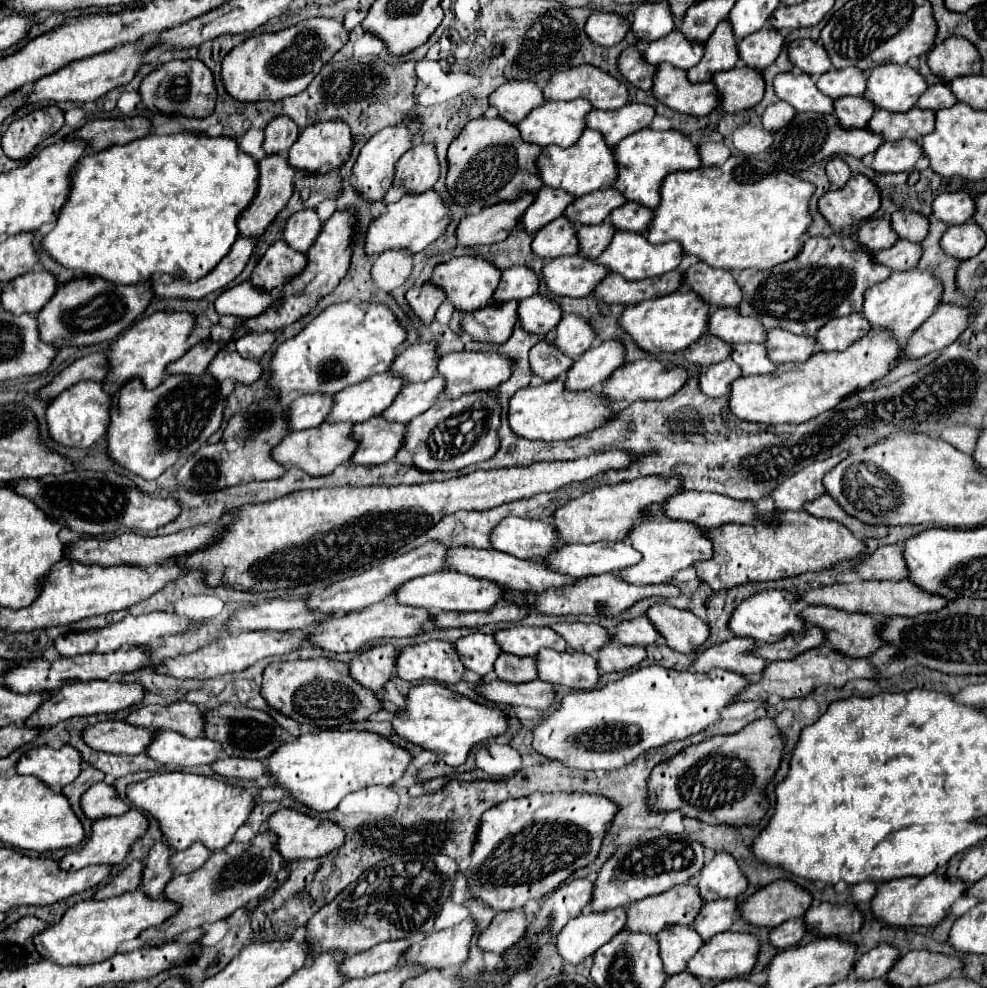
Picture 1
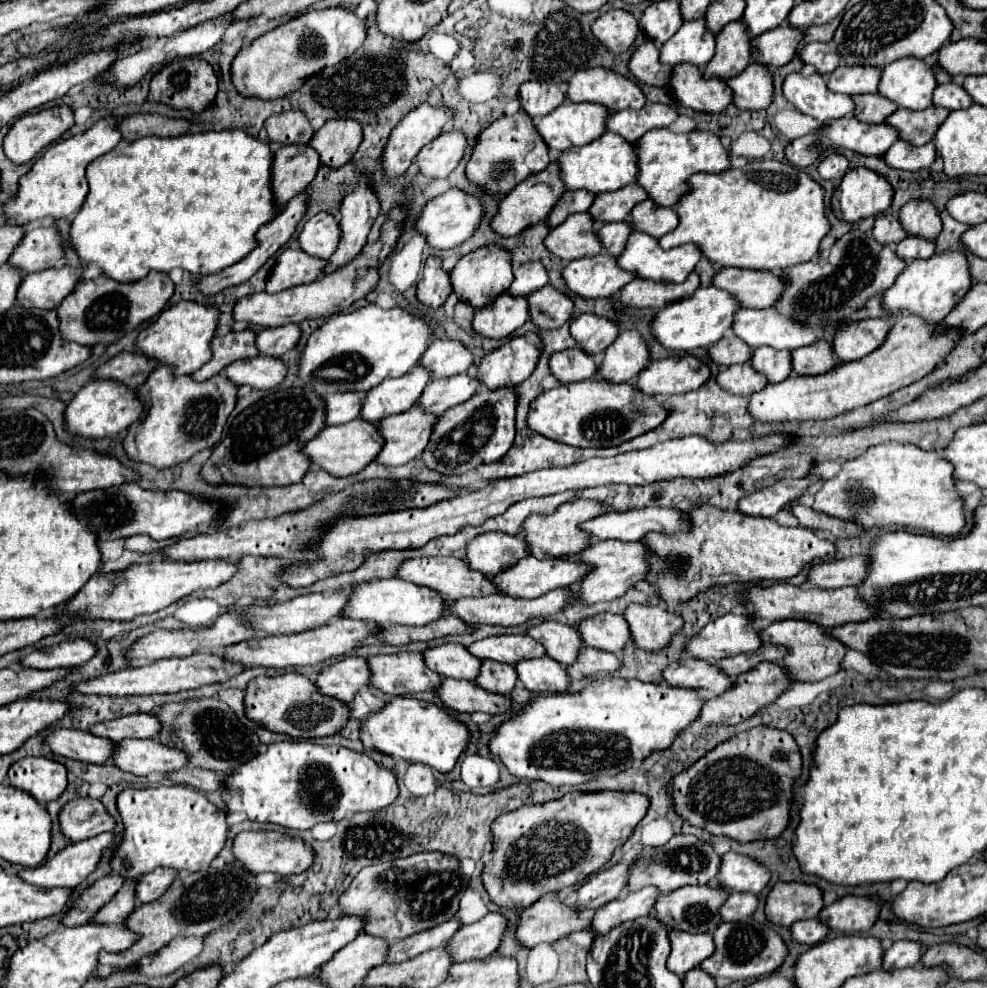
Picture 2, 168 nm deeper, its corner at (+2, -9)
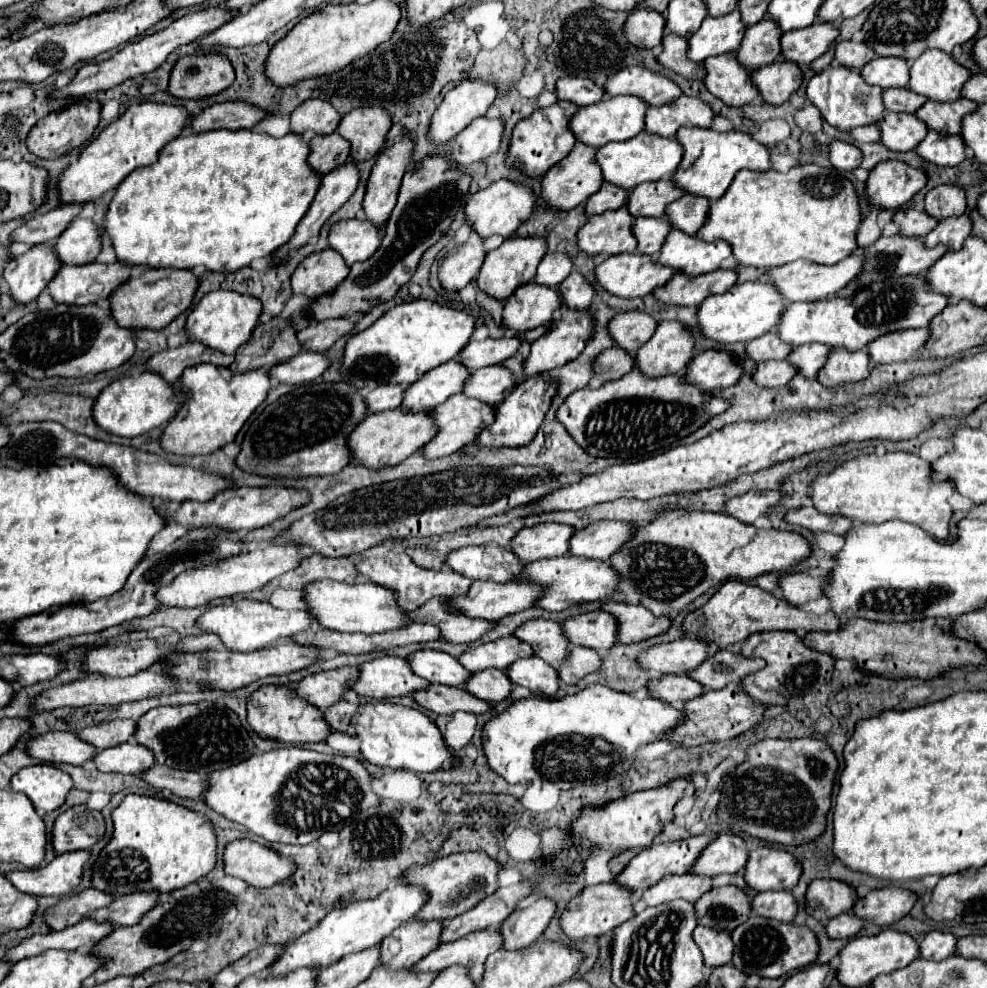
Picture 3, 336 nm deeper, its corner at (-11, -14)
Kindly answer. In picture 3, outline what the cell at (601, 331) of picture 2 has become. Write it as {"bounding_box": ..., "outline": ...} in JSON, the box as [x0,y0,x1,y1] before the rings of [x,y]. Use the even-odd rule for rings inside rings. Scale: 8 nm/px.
{"bounding_box":[607,311,657,355],"outline":[[[633,311],[633,313],[617,313],[609,321],[607,331],[619,349],[633,355],[653,335],[655,327],[657,321],[651,315]]]}

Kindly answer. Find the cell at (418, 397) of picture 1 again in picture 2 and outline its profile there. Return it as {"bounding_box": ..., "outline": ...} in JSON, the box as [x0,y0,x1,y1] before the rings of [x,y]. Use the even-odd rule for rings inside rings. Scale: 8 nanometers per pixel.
{"bounding_box":[418,374,480,416],"outline":[[[468,374],[436,378],[426,386],[426,390],[422,392],[422,400],[418,400],[418,404],[424,410],[430,410],[440,416],[448,408],[470,400],[478,392],[478,388],[480,382],[476,378],[470,378]]]}

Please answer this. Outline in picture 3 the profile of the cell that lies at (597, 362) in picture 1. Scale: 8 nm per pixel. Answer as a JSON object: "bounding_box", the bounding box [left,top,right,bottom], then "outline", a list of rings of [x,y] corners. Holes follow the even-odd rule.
{"bounding_box":[635,321,693,377],"outline":[[[663,321],[657,325],[653,337],[637,351],[635,367],[647,377],[663,377],[663,375],[679,375],[689,359],[693,357],[693,337],[679,321]]]}

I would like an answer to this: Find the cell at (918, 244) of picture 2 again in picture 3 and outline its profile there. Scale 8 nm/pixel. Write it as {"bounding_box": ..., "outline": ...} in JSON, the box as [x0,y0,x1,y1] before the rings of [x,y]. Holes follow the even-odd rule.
{"bounding_box":[925,213,971,251],"outline":[[[967,213],[961,217],[949,217],[939,221],[939,225],[925,237],[925,247],[947,245],[947,249],[957,251],[969,237],[969,233],[971,233],[971,221]]]}

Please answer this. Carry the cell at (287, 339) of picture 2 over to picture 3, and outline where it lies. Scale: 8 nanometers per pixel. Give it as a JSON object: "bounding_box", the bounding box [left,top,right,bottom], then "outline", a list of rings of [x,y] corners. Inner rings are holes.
{"bounding_box":[297,319,353,353],"outline":[[[325,319],[319,323],[311,323],[309,327],[297,331],[297,339],[303,351],[323,353],[327,351],[339,337],[347,335],[353,329],[353,319]]]}

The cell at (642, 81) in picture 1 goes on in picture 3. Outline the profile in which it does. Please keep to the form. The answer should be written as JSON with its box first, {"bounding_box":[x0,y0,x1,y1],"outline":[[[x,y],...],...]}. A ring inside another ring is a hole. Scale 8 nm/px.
{"bounding_box":[657,33,705,81],"outline":[[[669,33],[669,35],[665,35],[665,39],[663,39],[663,51],[661,51],[661,55],[657,57],[657,63],[663,65],[665,69],[675,71],[677,75],[683,75],[685,79],[701,81],[701,79],[705,77],[703,65],[689,61],[689,59],[685,57],[685,51],[687,51],[687,39]]]}

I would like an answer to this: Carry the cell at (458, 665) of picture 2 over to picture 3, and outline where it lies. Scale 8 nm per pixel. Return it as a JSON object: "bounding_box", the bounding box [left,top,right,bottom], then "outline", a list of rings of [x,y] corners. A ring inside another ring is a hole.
{"bounding_box":[407,649,471,689],"outline":[[[421,649],[407,657],[411,663],[411,669],[415,675],[431,681],[431,683],[445,683],[451,687],[461,687],[465,689],[467,679],[471,679],[471,671],[463,669],[459,659],[451,657],[449,653],[443,651],[433,651],[433,649]]]}

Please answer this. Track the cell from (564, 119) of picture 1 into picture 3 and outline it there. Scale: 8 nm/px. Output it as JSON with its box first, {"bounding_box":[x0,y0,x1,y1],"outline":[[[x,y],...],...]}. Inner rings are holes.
{"bounding_box":[569,95,649,149],"outline":[[[633,95],[607,97],[595,105],[579,107],[575,111],[575,115],[569,119],[569,131],[573,131],[573,135],[579,143],[585,143],[595,149],[603,147],[605,143],[611,143],[611,141],[627,141],[643,131],[643,125],[645,125],[643,117],[645,117],[647,107],[649,105],[645,101],[641,101],[639,97],[633,97]]]}

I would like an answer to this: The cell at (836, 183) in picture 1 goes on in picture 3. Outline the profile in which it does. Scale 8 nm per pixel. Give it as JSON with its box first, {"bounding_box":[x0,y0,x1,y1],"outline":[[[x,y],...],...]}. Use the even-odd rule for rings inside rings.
{"bounding_box":[829,141,861,171],"outline":[[[833,141],[829,145],[829,161],[837,171],[853,171],[861,163],[861,151],[855,145]]]}

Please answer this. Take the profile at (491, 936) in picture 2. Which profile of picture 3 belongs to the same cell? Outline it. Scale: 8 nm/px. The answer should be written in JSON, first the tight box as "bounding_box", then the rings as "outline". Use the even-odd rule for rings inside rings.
{"bounding_box":[499,897,555,951],"outline":[[[545,897],[535,899],[535,903],[529,905],[527,909],[511,913],[499,925],[499,933],[503,935],[503,949],[519,951],[535,943],[543,935],[553,913],[555,913],[555,903]]]}

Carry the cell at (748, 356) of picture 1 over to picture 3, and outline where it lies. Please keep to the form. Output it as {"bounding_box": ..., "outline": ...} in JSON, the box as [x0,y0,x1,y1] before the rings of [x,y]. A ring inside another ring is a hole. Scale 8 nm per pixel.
{"bounding_box":[787,343,831,379],"outline":[[[809,343],[809,345],[803,345],[803,347],[795,347],[789,353],[787,361],[797,367],[799,375],[811,379],[823,367],[829,353],[831,353],[831,347],[821,345],[821,343]]]}

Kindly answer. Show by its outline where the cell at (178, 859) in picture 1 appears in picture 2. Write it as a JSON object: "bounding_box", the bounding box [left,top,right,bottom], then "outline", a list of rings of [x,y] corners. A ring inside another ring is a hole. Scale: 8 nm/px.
{"bounding_box":[134,870,176,904],"outline":[[[154,870],[150,874],[142,874],[134,886],[134,896],[138,904],[148,904],[160,898],[162,892],[170,886],[170,882],[176,878],[174,870]]]}

